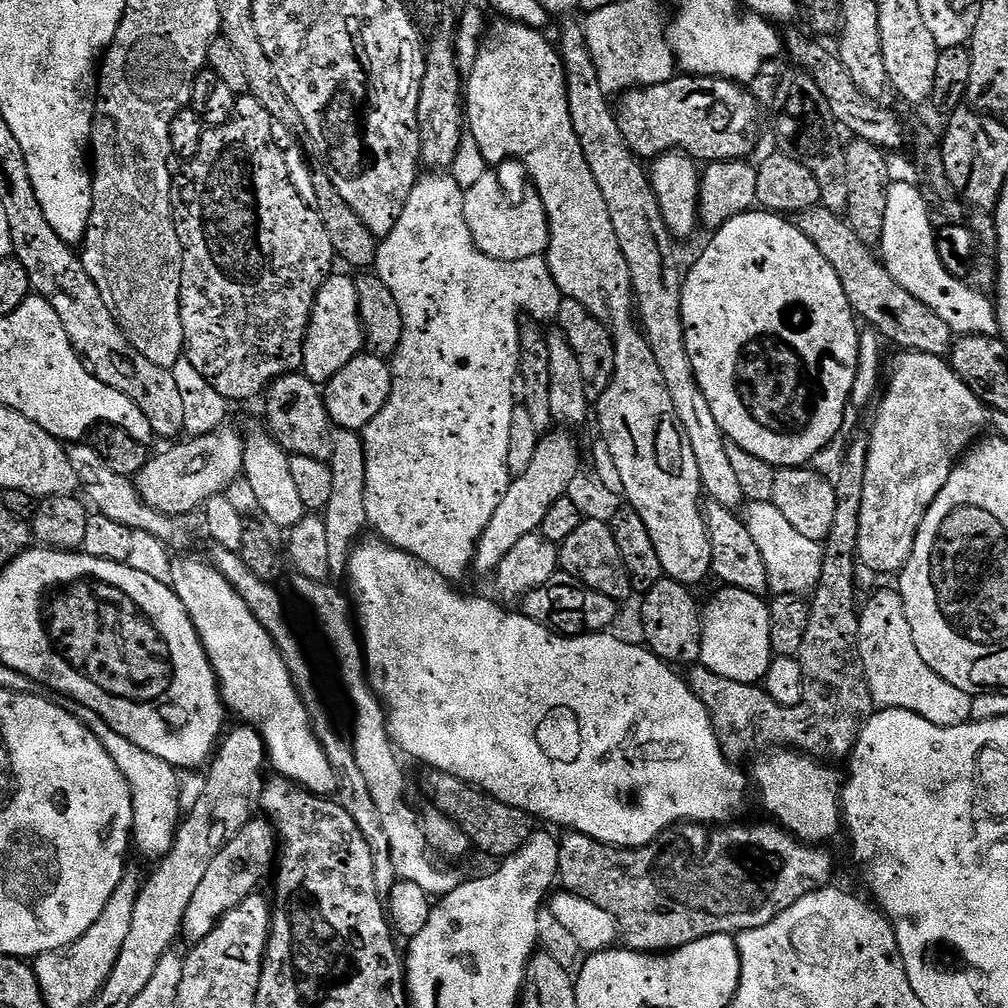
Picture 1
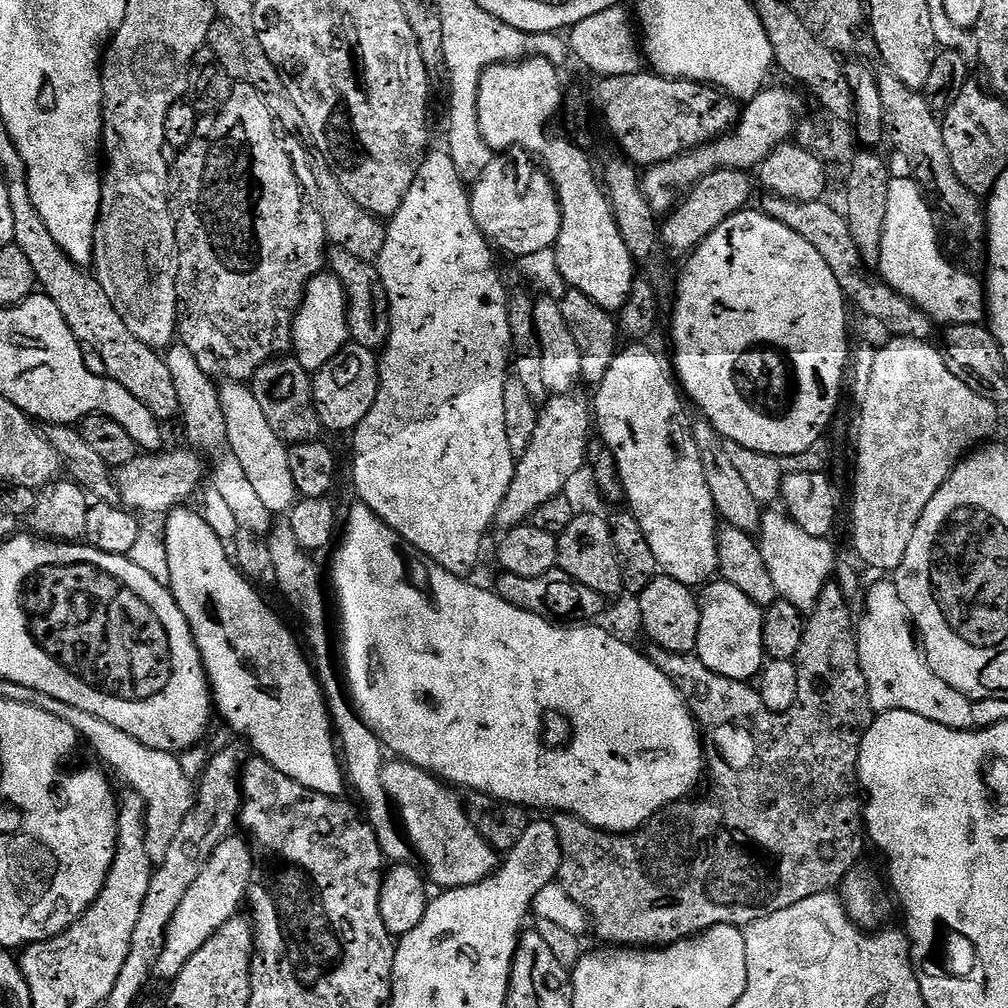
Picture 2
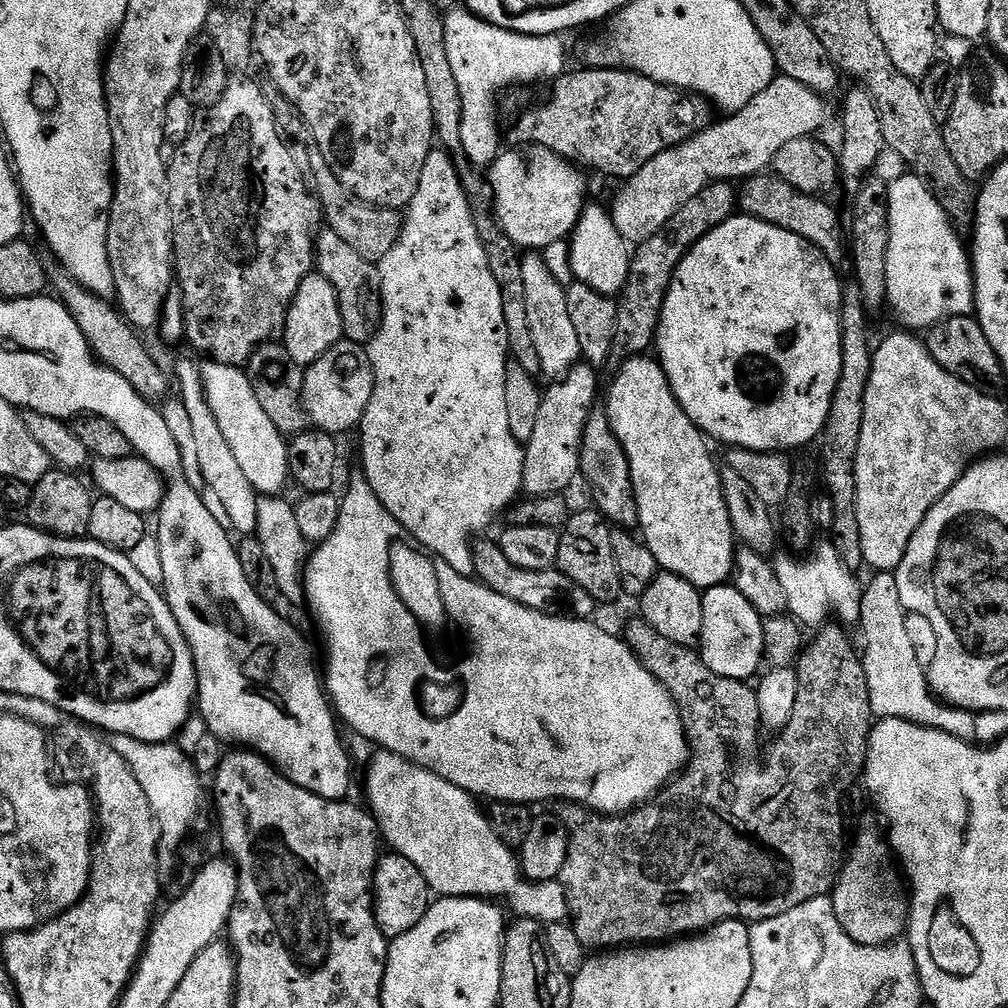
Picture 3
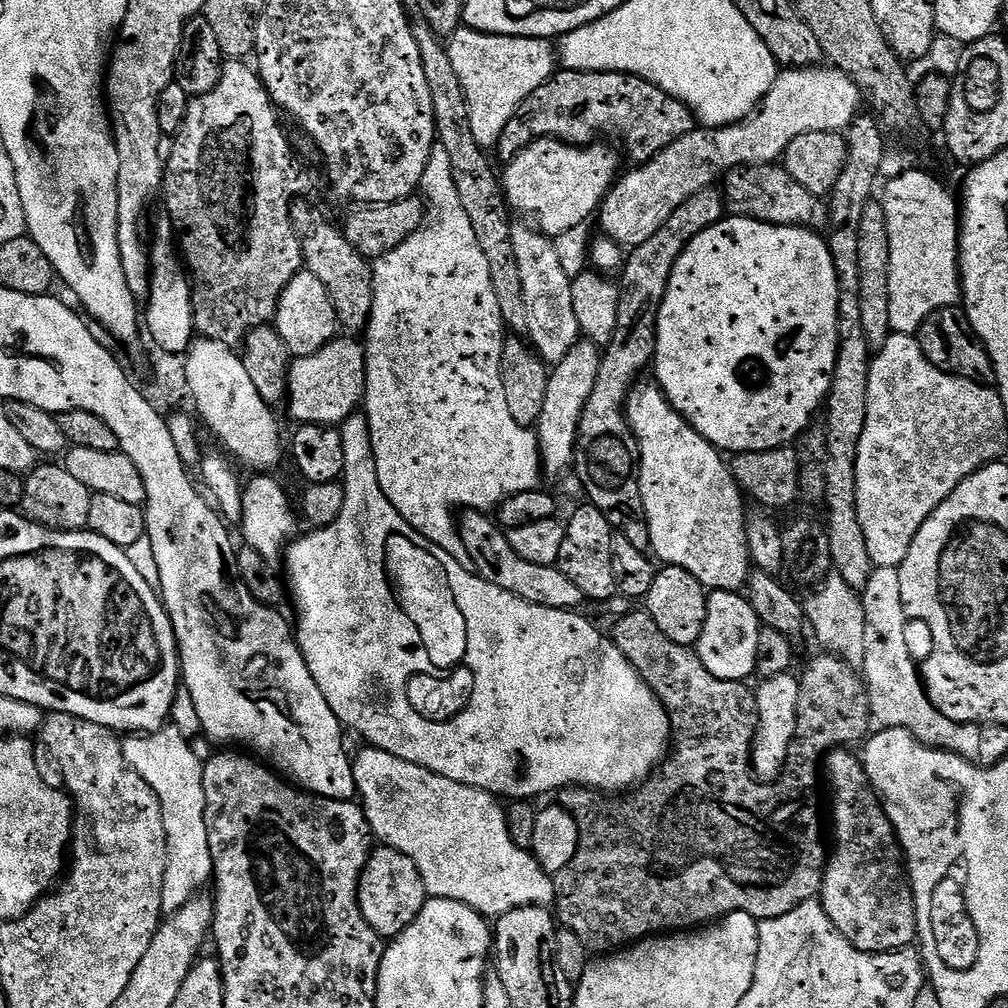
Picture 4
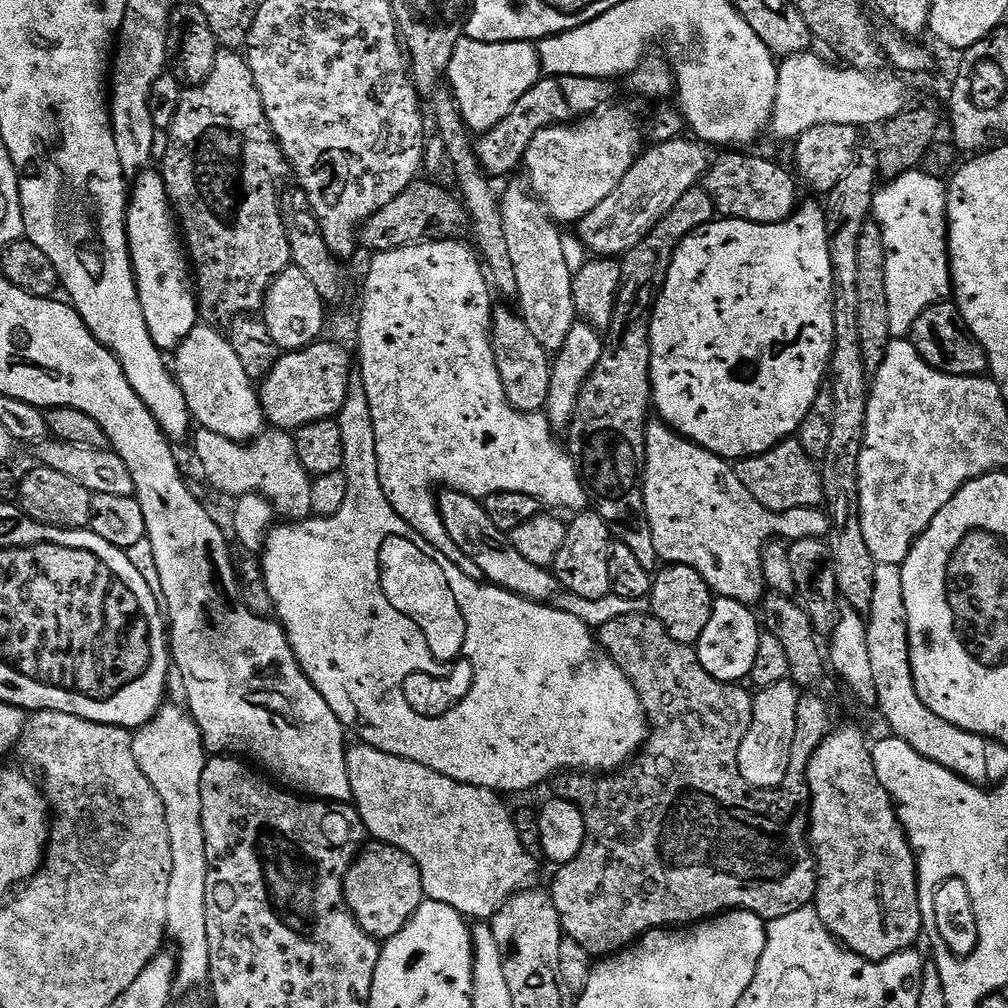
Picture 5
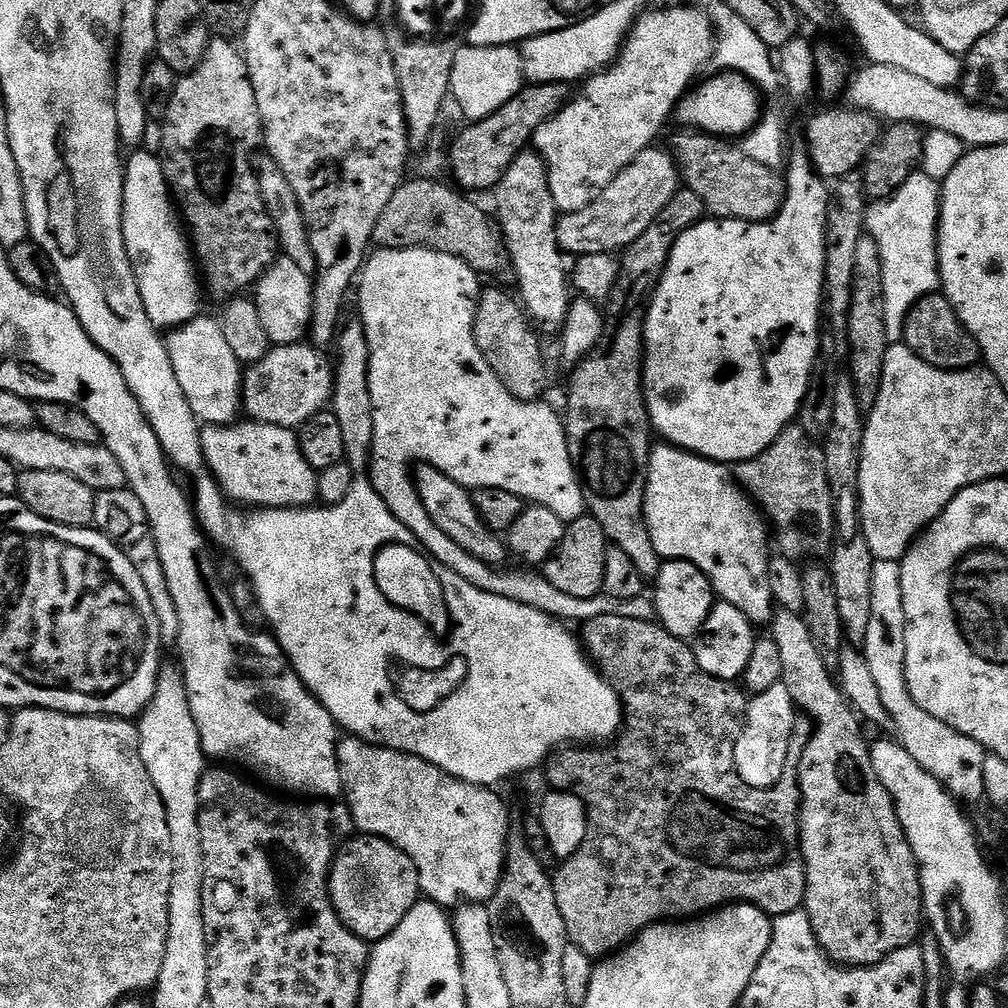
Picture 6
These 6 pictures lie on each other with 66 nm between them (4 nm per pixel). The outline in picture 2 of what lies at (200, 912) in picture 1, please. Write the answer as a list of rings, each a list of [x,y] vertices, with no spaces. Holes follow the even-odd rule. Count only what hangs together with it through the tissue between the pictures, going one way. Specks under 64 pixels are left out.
[[[243,835],[227,836],[214,850],[210,862],[206,862],[206,870],[198,874],[194,886],[186,890],[186,898],[182,898],[182,906],[174,910],[174,918],[170,918],[170,926],[166,930],[164,949],[156,963],[155,975],[161,976],[165,982],[175,980],[176,976],[206,946],[211,936],[241,911],[248,895],[248,888],[254,883],[254,849]]]

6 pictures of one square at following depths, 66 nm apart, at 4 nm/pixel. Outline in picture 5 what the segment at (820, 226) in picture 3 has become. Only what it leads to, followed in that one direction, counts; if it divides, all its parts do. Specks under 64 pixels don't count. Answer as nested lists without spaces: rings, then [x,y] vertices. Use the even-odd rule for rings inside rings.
[[[728,150],[725,156],[715,157],[703,178],[702,186],[712,195],[717,213],[730,220],[745,220],[755,224],[777,224],[789,220],[798,207],[796,184],[791,171],[772,160],[760,156],[747,156],[744,150]]]

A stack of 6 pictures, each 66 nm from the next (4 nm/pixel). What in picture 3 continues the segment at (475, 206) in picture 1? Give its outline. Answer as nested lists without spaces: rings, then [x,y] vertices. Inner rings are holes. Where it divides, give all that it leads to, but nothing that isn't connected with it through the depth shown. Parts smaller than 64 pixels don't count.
[[[532,146],[524,151],[508,151],[512,152],[501,151],[486,172],[492,190],[496,223],[500,225],[506,238],[510,238],[510,242],[514,242],[521,250],[543,250],[554,242],[568,240],[585,210],[586,200],[583,200],[583,196],[588,188],[584,181],[585,173],[573,161],[565,160],[549,148]]]

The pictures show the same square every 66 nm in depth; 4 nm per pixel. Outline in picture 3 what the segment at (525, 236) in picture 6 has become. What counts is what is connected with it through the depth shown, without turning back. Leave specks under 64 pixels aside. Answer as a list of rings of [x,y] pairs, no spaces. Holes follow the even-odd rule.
[[[528,252],[522,258],[522,280],[525,283],[526,314],[530,321],[530,334],[534,338],[534,347],[538,350],[540,371],[549,381],[555,382],[561,376],[581,363],[578,333],[570,318],[570,310],[566,310],[566,288],[553,276],[546,266],[543,255]]]

